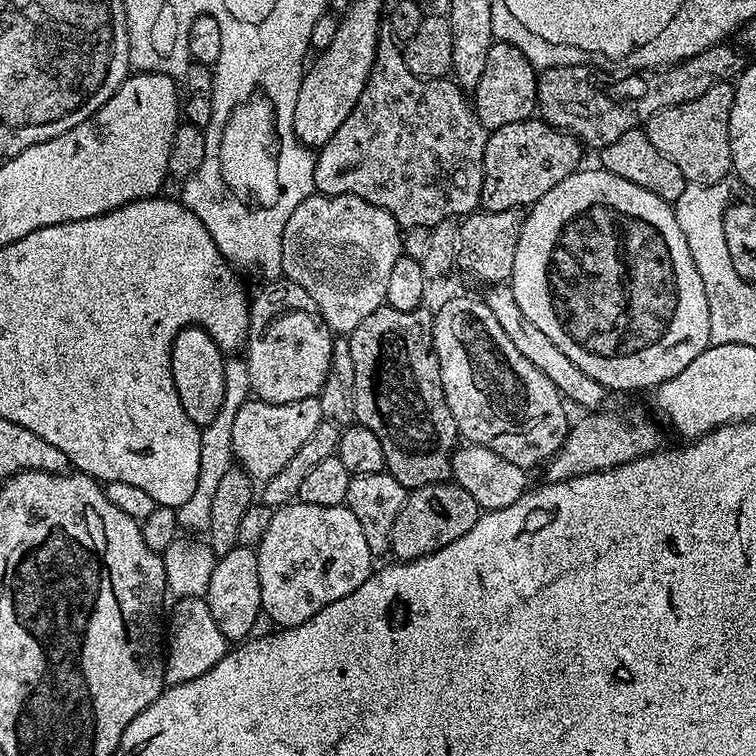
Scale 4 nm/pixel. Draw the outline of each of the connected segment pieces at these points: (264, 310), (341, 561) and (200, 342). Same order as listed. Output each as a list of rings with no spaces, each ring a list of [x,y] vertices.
[[[276,278],[250,300],[248,334],[246,337],[246,363],[250,370],[252,396],[257,400],[285,404],[302,402],[302,398],[319,397],[326,382],[326,374],[332,369],[332,341],[334,333],[328,323],[316,311],[314,298],[302,290],[302,286],[287,278]]]
[[[293,502],[275,509],[256,557],[262,590],[260,607],[280,628],[296,628],[314,618],[330,602],[338,602],[338,598],[358,590],[374,571],[366,534],[362,534],[358,518],[344,504],[310,506]]]
[[[190,327],[184,328],[174,338],[172,343],[172,373],[174,374],[174,390],[178,390],[178,402],[182,402],[182,410],[190,422],[196,424],[197,429],[205,428],[210,422],[214,422],[214,417],[218,415],[218,410],[222,406],[222,390],[226,386],[224,377],[225,353],[222,354],[222,345],[214,342],[214,338],[204,328]]]

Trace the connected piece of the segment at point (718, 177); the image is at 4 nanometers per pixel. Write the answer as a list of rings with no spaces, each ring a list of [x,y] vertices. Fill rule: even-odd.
[[[721,82],[710,86],[693,101],[660,108],[650,117],[646,131],[655,148],[687,178],[689,184],[720,184],[732,172],[730,154],[730,110],[734,106],[735,87]]]

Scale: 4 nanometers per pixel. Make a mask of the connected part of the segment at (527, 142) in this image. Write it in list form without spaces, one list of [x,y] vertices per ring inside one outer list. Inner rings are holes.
[[[533,118],[510,122],[510,126],[488,132],[480,208],[485,212],[524,210],[537,204],[558,182],[562,182],[580,164],[581,141],[550,126],[544,120]]]

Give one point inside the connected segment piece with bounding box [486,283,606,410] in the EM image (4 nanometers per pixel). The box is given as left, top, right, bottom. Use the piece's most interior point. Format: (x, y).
(573, 384)

